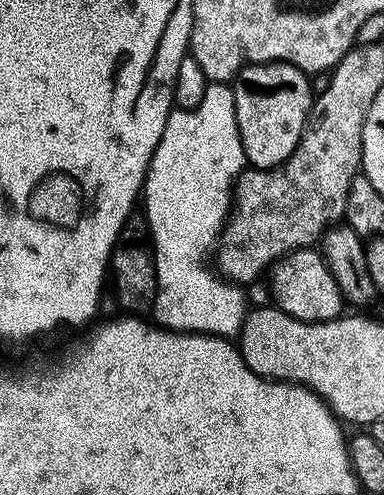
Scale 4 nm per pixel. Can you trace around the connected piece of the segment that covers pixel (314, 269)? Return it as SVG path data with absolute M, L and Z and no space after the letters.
M303 247L297 251L291 251L288 255L283 255L281 259L277 259L272 264L271 275L271 302L278 309L282 309L282 313L290 313L290 317L294 317L298 321L321 323L322 321L339 319L345 310L346 304L342 293L319 250Z

